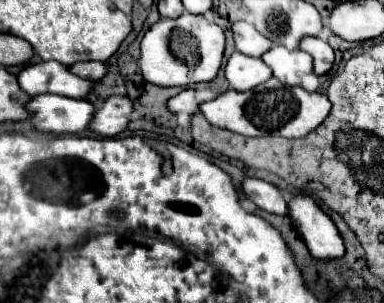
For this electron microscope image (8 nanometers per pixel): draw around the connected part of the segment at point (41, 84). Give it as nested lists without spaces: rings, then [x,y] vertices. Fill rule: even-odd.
[[[56,60],[38,62],[24,68],[18,74],[18,82],[22,90],[26,90],[30,96],[50,92],[50,94],[62,94],[70,98],[86,98],[86,94],[94,86],[94,82],[72,74],[70,66],[60,64]]]

